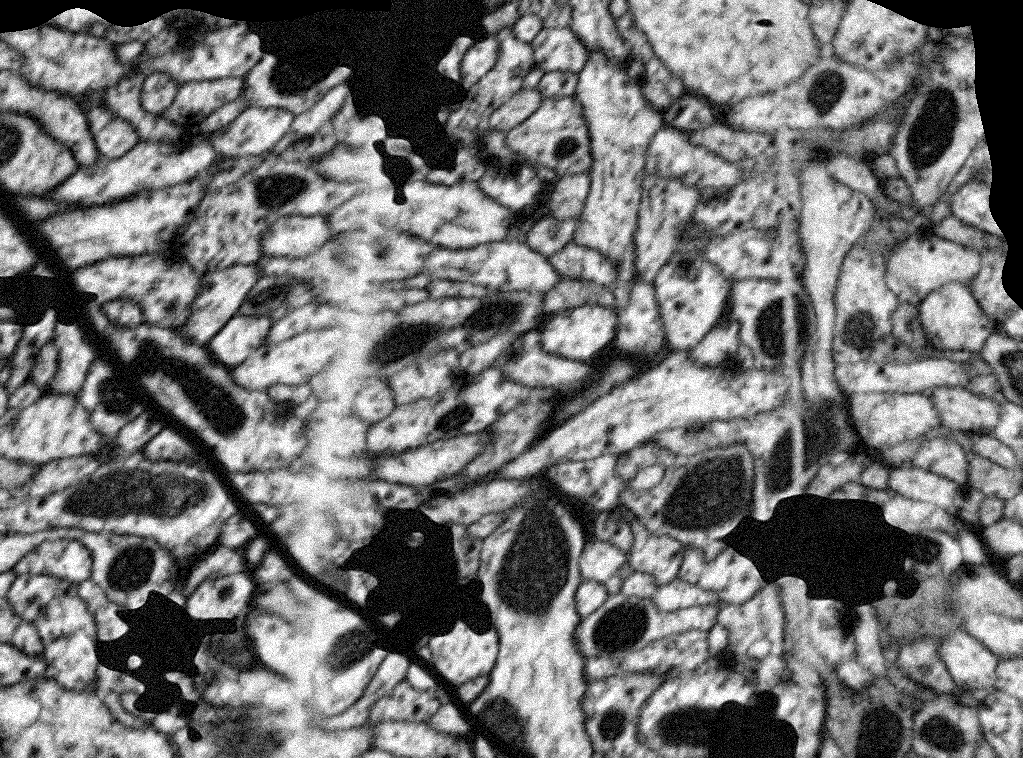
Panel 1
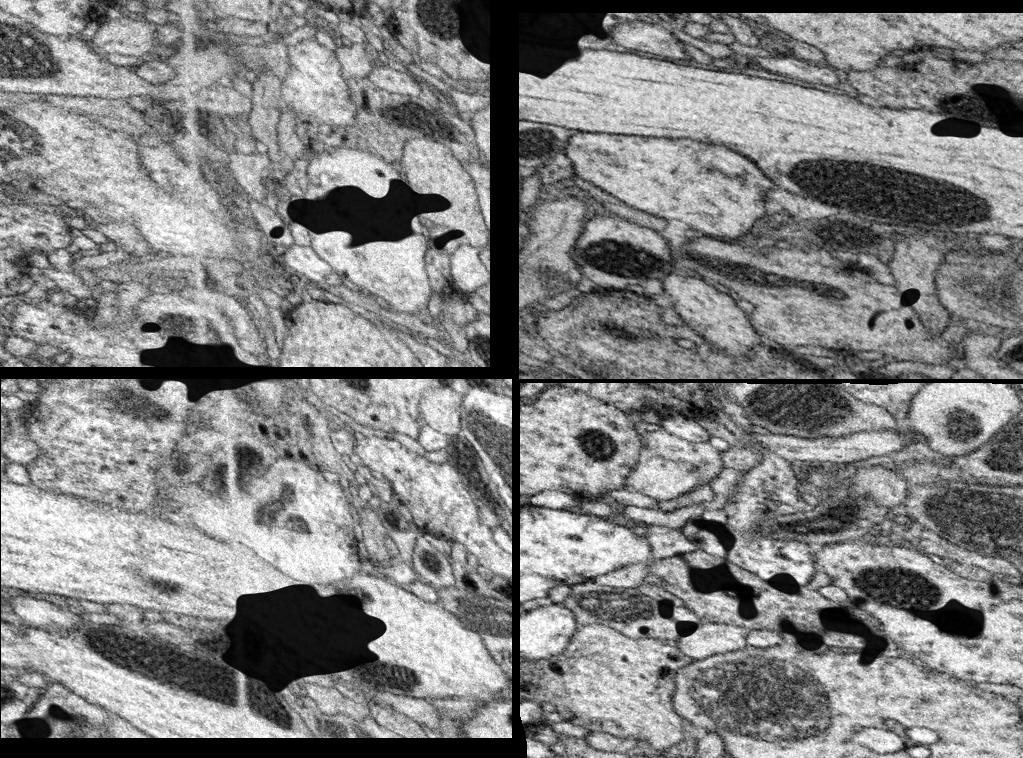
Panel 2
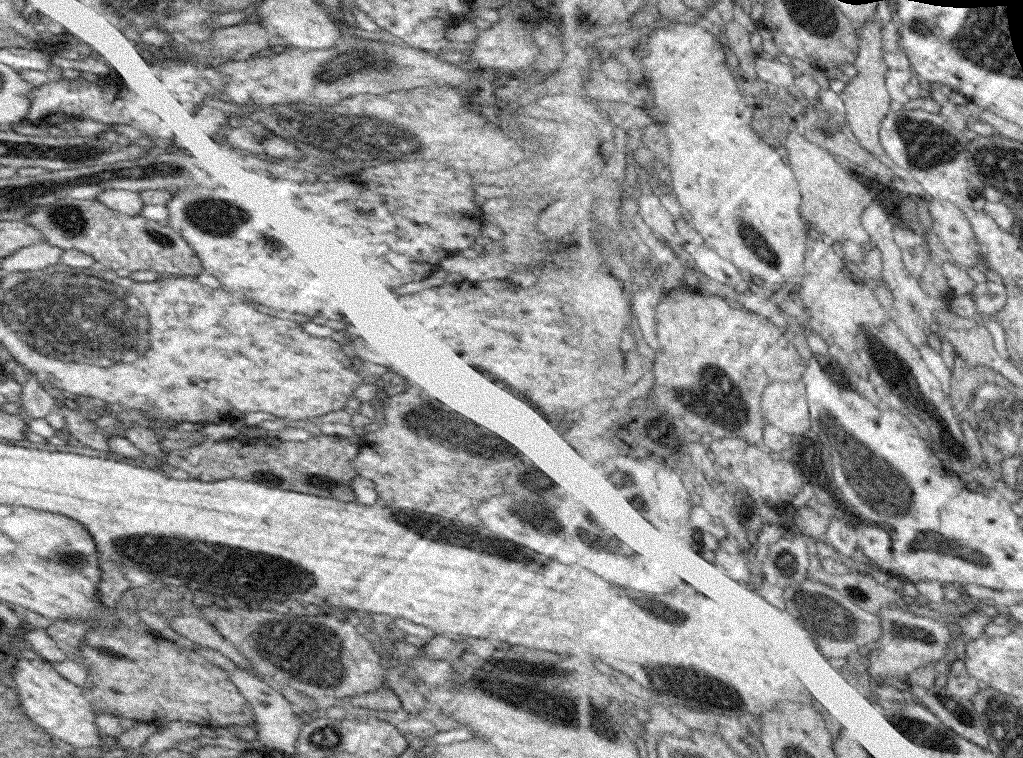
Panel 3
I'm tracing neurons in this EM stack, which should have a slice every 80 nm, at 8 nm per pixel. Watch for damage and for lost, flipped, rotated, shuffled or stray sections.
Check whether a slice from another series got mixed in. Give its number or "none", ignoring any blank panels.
1

